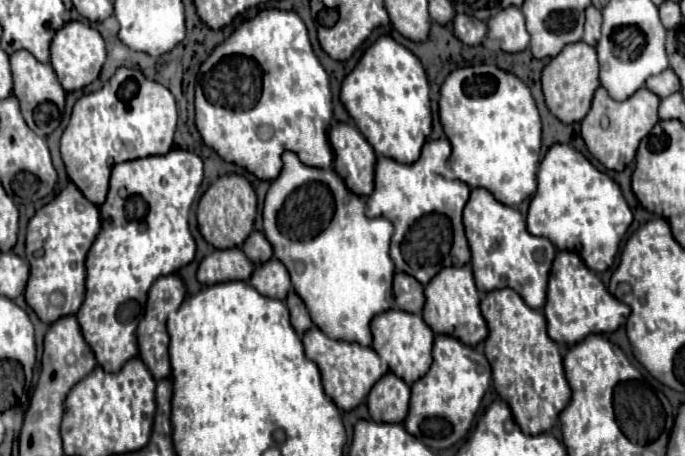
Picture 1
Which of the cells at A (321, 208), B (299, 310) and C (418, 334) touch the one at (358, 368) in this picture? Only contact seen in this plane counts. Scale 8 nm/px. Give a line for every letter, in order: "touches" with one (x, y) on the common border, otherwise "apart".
A: touches (338, 339)
B: touches (307, 330)
C: touches (381, 360)

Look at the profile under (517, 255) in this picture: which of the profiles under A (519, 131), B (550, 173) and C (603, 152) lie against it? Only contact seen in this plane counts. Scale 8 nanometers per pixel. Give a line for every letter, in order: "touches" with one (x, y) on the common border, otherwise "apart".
A: touches (494, 196)
B: touches (539, 235)
C: apart

